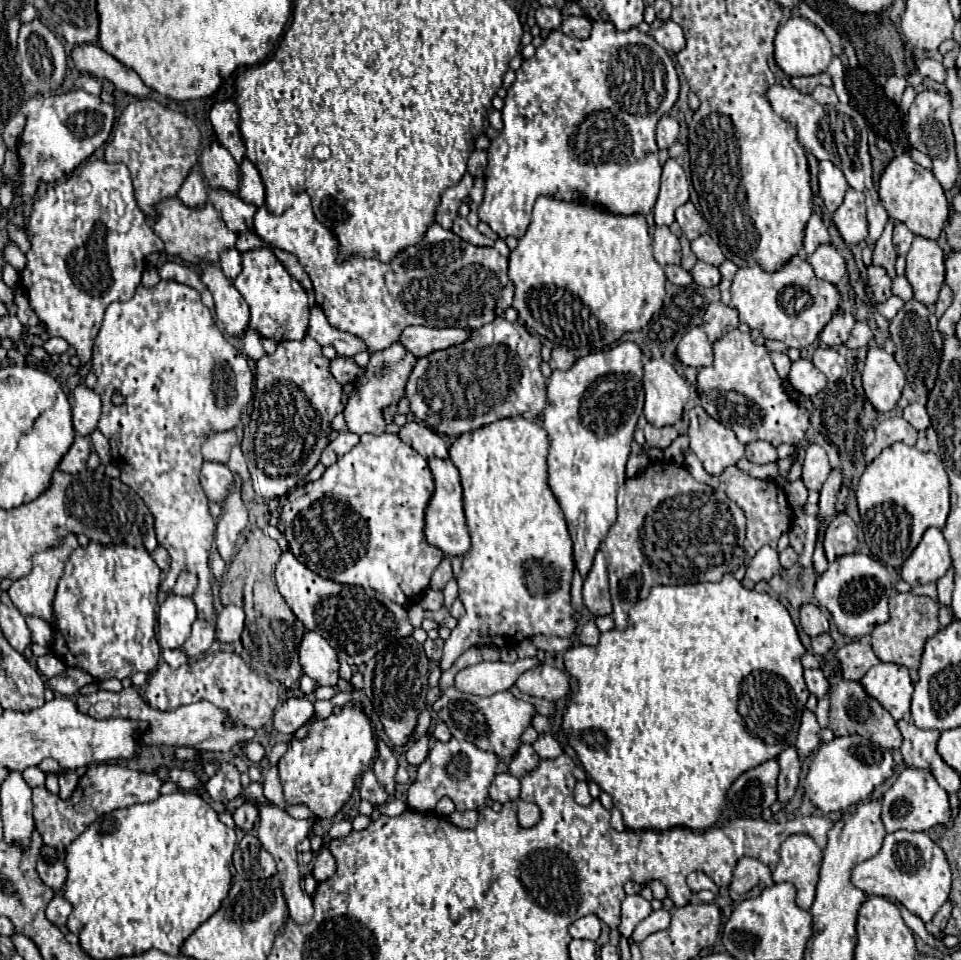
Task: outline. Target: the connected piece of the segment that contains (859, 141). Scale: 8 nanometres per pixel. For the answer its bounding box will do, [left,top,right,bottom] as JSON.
[766,83,888,247]

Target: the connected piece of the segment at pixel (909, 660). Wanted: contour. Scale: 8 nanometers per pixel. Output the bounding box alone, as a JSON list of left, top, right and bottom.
[872,593,940,679]

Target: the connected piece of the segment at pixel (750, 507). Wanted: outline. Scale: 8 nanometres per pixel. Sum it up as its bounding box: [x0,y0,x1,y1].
[684,451,792,557]

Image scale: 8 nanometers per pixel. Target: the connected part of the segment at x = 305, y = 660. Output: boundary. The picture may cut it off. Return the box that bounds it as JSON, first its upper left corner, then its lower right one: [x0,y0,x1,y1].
[300,631,338,687]

